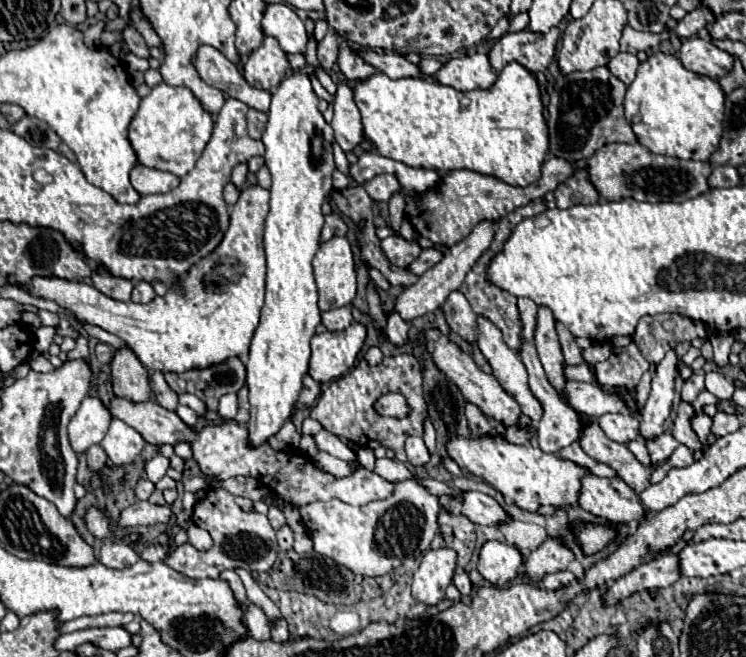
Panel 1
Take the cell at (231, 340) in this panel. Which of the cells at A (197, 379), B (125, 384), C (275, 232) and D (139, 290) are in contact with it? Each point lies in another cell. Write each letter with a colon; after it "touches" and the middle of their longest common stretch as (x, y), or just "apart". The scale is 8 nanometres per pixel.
A: touches (204, 367)
B: touches (139, 358)
C: touches (266, 272)
D: touches (143, 302)

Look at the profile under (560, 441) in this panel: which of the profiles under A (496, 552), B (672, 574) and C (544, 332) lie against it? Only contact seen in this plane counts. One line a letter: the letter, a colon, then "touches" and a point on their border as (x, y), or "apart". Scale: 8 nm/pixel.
A: apart
B: apart
C: touches (538, 355)

